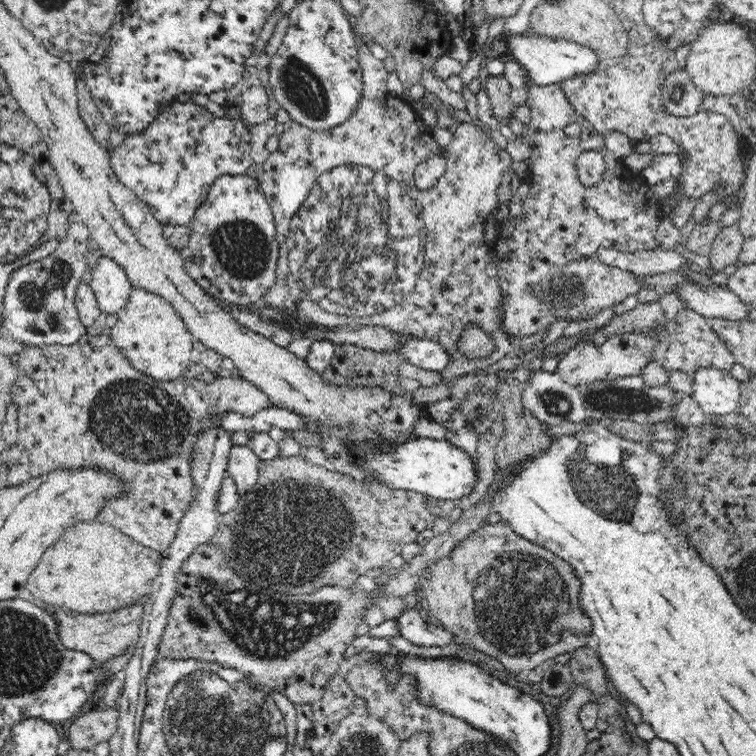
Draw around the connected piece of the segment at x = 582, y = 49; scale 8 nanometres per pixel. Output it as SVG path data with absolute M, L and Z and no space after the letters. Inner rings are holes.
M504 30L501 40L508 51L508 57L518 63L526 73L530 86L546 87L552 84L562 84L570 78L596 72L600 59L594 51L582 44L567 40L553 40L538 35L525 33L511 33Z

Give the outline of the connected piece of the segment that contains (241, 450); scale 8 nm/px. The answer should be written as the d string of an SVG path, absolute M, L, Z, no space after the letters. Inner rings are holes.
M248 444L233 445L230 449L226 474L234 481L239 498L244 498L257 483L259 461Z

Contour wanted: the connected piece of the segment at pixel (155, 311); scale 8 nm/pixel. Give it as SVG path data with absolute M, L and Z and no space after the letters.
M132 286L128 302L117 312L117 320L111 329L111 339L124 358L140 372L158 381L171 381L188 368L192 354L192 336L176 309L159 294Z

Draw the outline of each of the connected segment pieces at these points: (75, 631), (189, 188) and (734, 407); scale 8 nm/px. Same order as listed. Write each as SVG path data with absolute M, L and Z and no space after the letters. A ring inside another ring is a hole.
M135 602L112 614L76 614L72 610L62 610L52 604L44 604L42 608L50 612L52 618L56 620L56 630L62 646L68 650L83 652L98 664L128 650L132 644L138 642L141 634L142 602Z
M170 102L150 129L142 133L128 134L124 144L110 153L116 176L142 201L156 220L162 224L190 224L198 206L206 201L210 188L222 175L246 175L253 163L251 157L250 126L242 121L215 118L206 108L196 103Z
M704 368L693 374L692 398L713 416L739 411L741 382L732 373L719 368Z

